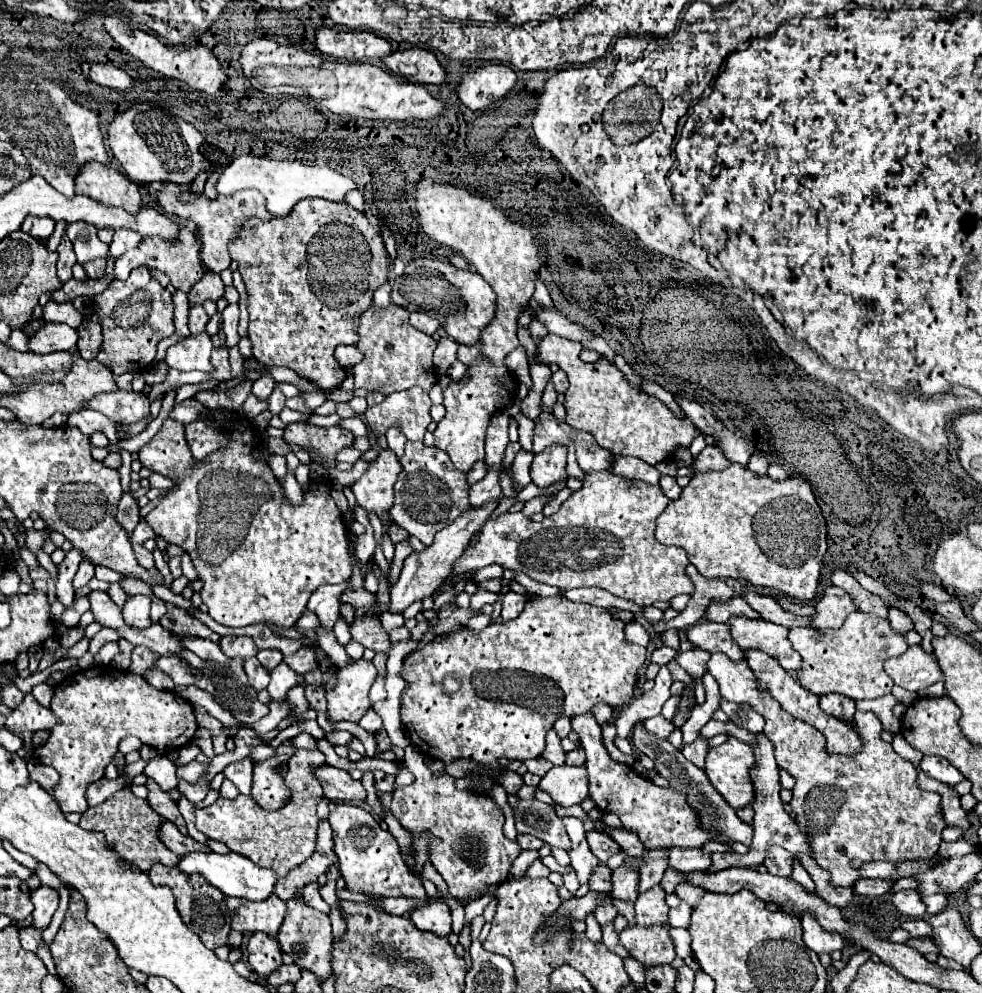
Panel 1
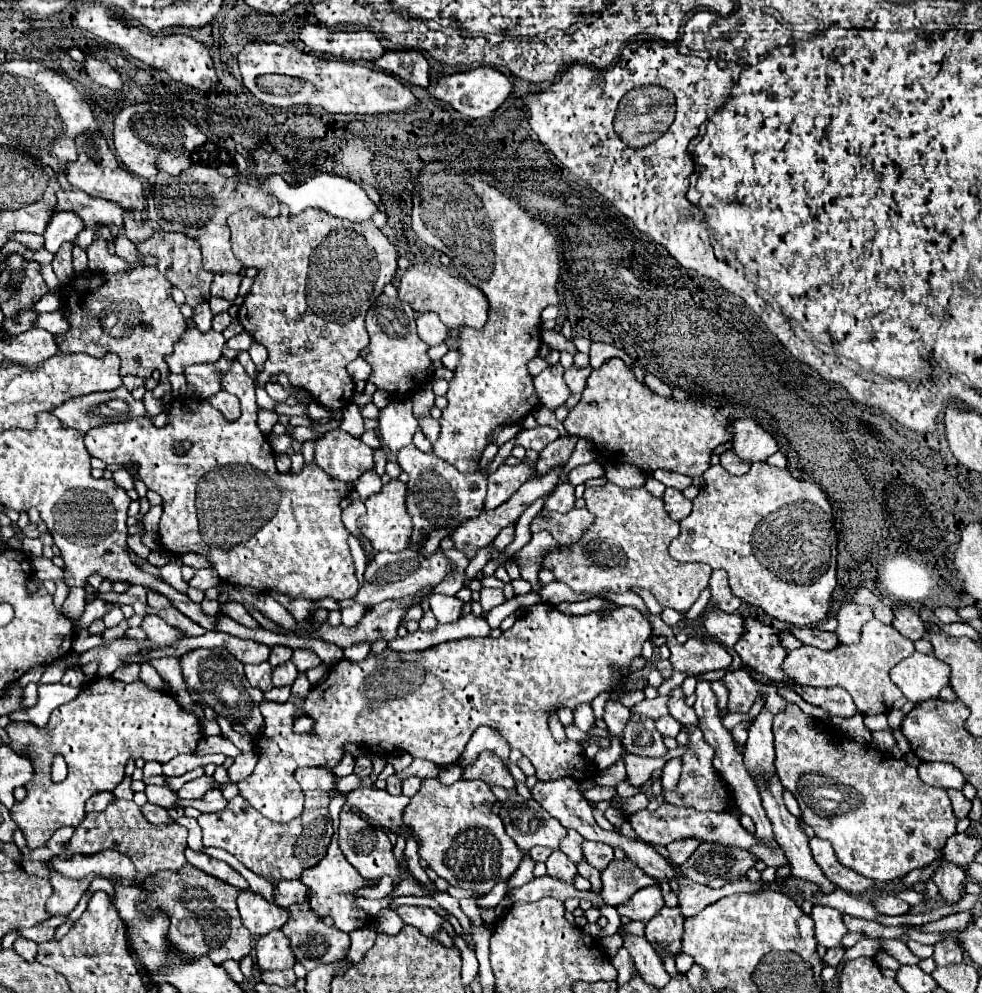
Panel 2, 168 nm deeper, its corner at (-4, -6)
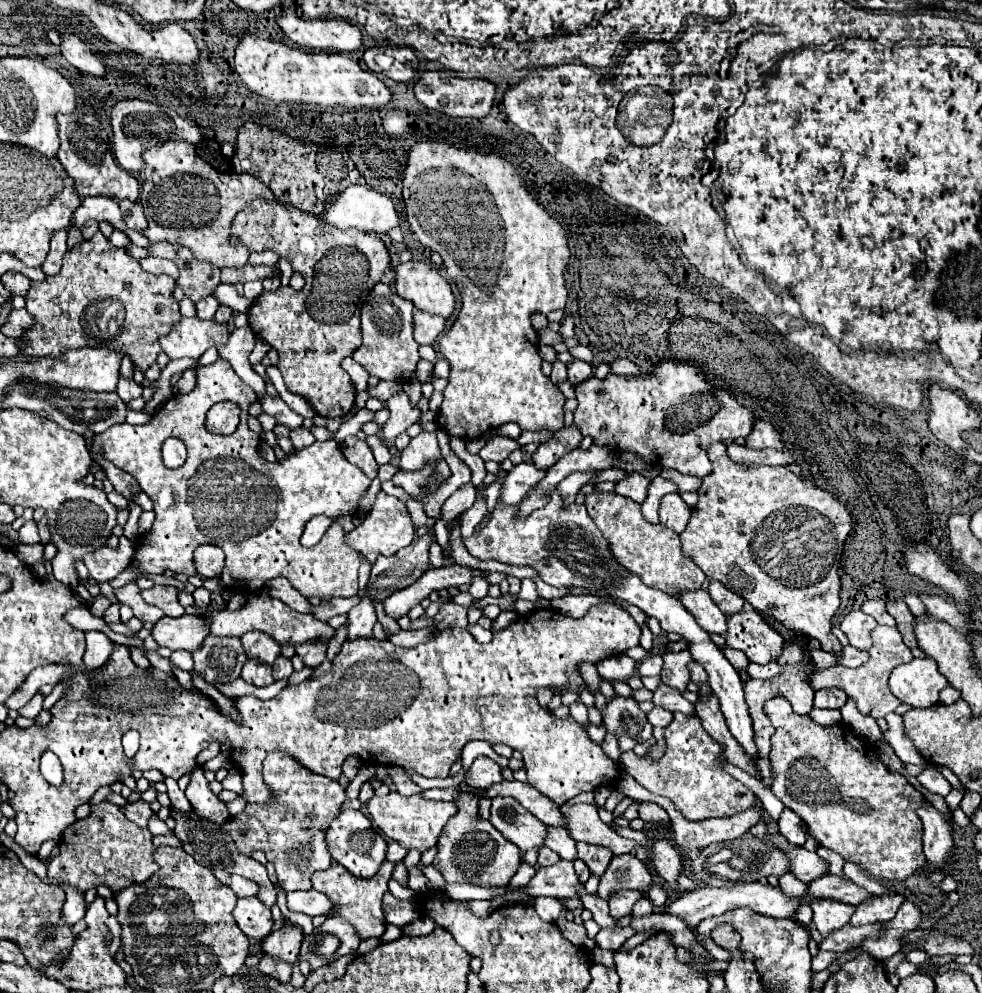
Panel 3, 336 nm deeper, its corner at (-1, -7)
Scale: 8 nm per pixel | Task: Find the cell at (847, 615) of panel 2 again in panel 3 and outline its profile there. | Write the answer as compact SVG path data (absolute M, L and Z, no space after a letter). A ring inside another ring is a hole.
M862 610L850 612L842 624L840 630L848 636L850 644L858 650L868 650L872 646L872 636L870 632L876 628L876 620L872 620L872 616L864 614Z

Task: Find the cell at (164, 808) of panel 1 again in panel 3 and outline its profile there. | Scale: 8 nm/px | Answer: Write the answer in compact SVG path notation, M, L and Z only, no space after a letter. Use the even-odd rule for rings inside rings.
M132 802L132 804L126 804L120 808L124 812L124 816L132 822L136 822L140 828L146 828L148 826L148 818L152 816L152 810L150 810L150 804L148 802Z

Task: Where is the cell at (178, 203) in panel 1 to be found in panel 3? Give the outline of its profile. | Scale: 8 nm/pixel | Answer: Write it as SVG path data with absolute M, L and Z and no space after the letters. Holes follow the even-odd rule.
M174 140L166 142L158 148L148 148L144 154L144 168L140 172L142 178L142 190L140 190L140 202L144 206L144 214L148 220L148 228L142 232L150 242L172 242L190 248L198 260L208 260L212 264L218 264L218 268L240 268L248 262L248 248L246 246L232 246L230 244L230 226L234 216L252 200L264 196L270 198L270 188L262 184L260 180L248 176L248 174L234 174L234 172L218 172L212 168L206 160L202 160L196 154L196 146L184 140Z

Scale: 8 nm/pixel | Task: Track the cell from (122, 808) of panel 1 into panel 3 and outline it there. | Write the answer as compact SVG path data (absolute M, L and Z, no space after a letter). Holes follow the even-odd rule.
M102 802L98 806L92 806L92 812L84 820L76 820L72 826L68 826L62 834L62 840L58 842L60 854L52 858L48 864L48 878L76 886L80 890L88 890L92 886L106 884L112 888L112 892L118 892L122 888L128 888L130 884L142 884L146 882L158 868L156 862L152 860L152 852L156 850L152 844L152 834L148 828L140 828L132 824L126 816L122 816L120 808L108 802Z

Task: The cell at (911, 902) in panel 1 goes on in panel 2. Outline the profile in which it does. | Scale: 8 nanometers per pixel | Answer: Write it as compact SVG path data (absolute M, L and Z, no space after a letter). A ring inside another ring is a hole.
M895 895L881 897L881 899L873 901L873 905L877 907L879 913L885 913L885 915L905 915L911 911L911 905L899 897L895 897Z

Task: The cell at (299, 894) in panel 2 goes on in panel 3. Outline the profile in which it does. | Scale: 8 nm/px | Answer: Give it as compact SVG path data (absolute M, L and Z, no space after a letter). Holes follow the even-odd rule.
M308 890L308 892L288 892L288 908L292 912L302 912L308 916L332 916L336 904L322 892Z

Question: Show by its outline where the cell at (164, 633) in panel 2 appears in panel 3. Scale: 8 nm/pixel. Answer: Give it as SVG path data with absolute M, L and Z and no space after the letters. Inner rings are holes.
M184 614L180 618L168 618L156 622L152 636L160 646L170 650L194 652L204 644L204 638L210 634L210 620L200 614Z

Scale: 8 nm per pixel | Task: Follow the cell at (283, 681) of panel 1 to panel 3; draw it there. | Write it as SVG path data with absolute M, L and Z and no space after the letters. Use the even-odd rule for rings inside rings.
M280 656L274 664L272 664L272 674L274 674L274 680L282 680L282 678L288 678L292 674L292 662L284 656Z

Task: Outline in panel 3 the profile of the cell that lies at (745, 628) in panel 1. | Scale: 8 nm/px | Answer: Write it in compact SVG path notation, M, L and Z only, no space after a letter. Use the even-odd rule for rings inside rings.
M682 590L678 594L682 606L694 616L694 620L704 628L706 632L724 634L726 628L726 616L716 608L712 598L706 590Z

